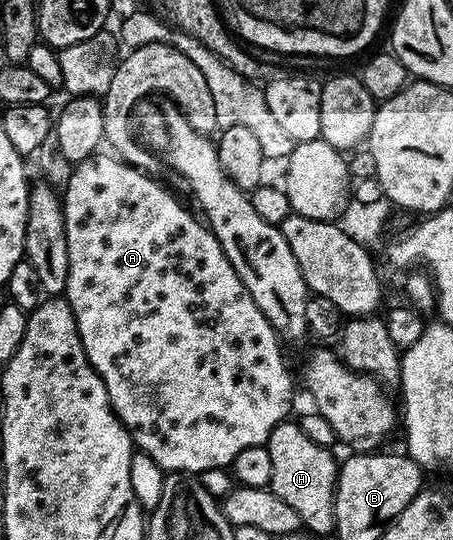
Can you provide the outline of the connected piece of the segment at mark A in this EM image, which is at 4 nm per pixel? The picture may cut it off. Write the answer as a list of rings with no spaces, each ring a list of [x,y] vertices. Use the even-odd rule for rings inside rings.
[[[96,154],[85,158],[80,164],[74,165],[70,169],[71,181],[67,184],[67,189],[62,189],[61,199],[63,201],[63,225],[65,226],[65,234],[67,235],[67,253],[69,254],[69,278],[67,279],[67,290],[65,299],[71,312],[75,315],[75,325],[79,331],[79,337],[83,343],[85,354],[89,358],[89,362],[97,370],[97,374],[101,378],[101,382],[105,382],[105,390],[111,399],[111,409],[119,415],[119,421],[126,426],[127,432],[132,438],[134,447],[138,451],[144,452],[149,458],[153,458],[153,462],[157,462],[157,466],[163,469],[164,473],[169,472],[190,472],[192,474],[204,474],[203,472],[211,472],[214,468],[226,469],[237,458],[237,454],[241,454],[241,450],[245,450],[249,446],[257,446],[258,444],[266,445],[269,434],[273,434],[273,430],[288,419],[287,416],[291,412],[291,399],[294,398],[295,392],[291,389],[291,372],[287,369],[287,364],[283,361],[283,352],[279,349],[281,345],[280,337],[276,336],[273,326],[265,318],[265,314],[261,314],[261,310],[257,306],[257,302],[253,302],[251,291],[241,282],[241,278],[233,270],[233,266],[229,262],[229,258],[225,258],[225,254],[221,250],[221,246],[217,242],[217,238],[211,233],[211,229],[207,227],[202,219],[190,216],[161,185],[155,181],[148,173],[141,172],[137,168],[132,168],[130,164],[124,164],[122,160],[114,155]]]

